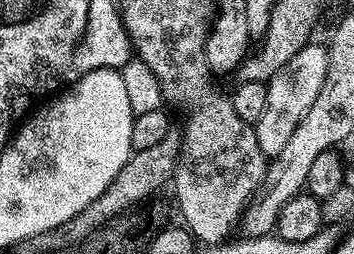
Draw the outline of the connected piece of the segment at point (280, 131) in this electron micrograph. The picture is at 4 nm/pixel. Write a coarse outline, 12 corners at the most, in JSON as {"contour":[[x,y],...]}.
{"contour":[[297,50],[266,81],[257,146],[281,154],[321,92],[329,54]]}

